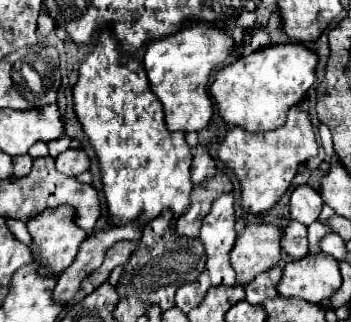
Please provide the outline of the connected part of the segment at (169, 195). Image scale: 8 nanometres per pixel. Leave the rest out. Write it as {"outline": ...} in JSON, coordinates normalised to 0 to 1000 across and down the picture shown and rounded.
{"outline":[[[305,90],[288,96],[265,158],[231,196],[225,252],[208,270],[208,314],[214,314],[219,370],[236,388],[236,407],[248,413],[282,494],[282,525],[293,537],[293,575],[299,575],[299,618],[316,668],[311,693],[356,699],[402,668],[396,693],[413,699],[470,649],[493,649],[493,668],[504,680],[533,649],[538,606],[550,587],[538,537],[550,494],[544,457],[527,438],[527,413],[476,407],[459,320],[425,276],[407,196],[396,183],[368,177],[368,189],[356,189],[356,202],[345,208],[345,158],[333,146],[328,115],[316,115]]]}

